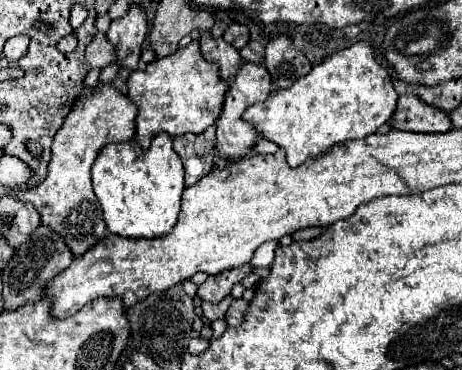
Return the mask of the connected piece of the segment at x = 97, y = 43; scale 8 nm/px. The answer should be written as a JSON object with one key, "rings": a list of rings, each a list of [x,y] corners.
{"rings":[[[97,33],[91,41],[91,47],[85,49],[85,61],[91,69],[103,69],[105,65],[113,63],[115,59],[115,53],[113,53],[113,47],[111,43],[107,41],[105,33]]]}

